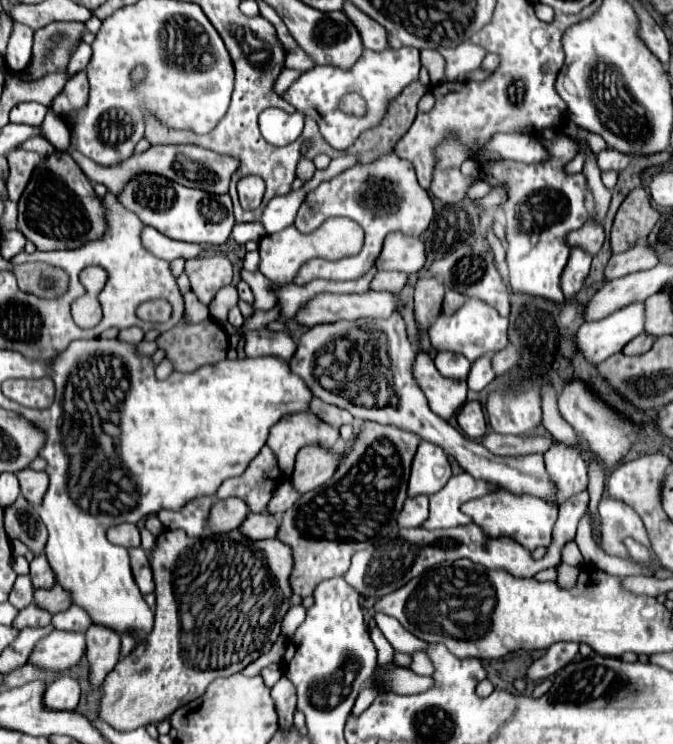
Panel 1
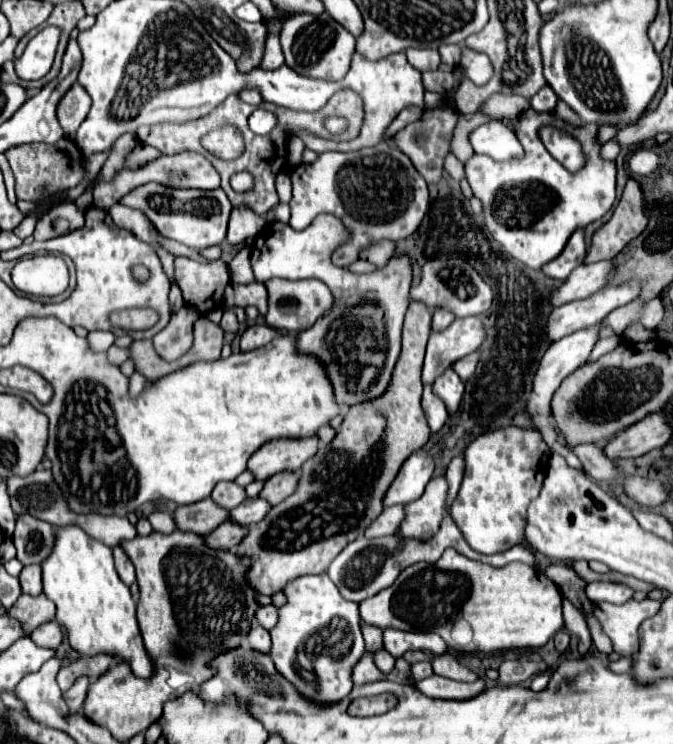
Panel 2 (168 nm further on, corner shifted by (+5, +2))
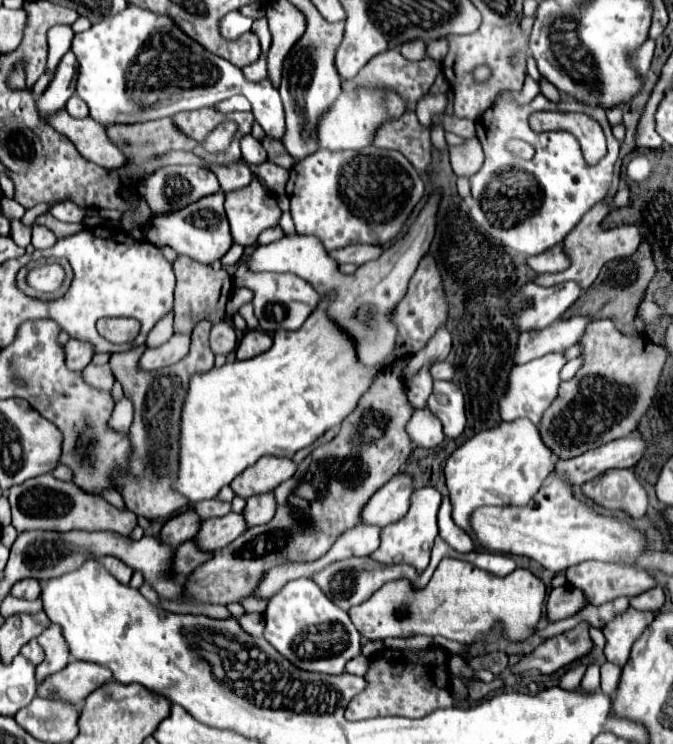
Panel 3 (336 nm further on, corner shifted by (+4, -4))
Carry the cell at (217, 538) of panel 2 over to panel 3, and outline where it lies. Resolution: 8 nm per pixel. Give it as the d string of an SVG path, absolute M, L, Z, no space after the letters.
M185 541L175 549L175 557L173 557L173 565L175 565L175 573L181 575L189 575L191 571L195 571L199 565L207 563L209 557L213 557L211 551L203 551L199 549L199 545L193 545L193 541Z

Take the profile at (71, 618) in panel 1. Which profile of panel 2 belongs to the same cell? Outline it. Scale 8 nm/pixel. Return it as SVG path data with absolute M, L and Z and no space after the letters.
M56 621L44 623L44 625L40 625L38 629L32 631L30 639L38 647L52 647L52 649L56 649L60 645L60 641L62 641L62 627Z

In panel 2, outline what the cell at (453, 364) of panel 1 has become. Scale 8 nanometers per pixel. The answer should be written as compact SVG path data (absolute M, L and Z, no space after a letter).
M446 369L444 375L440 375L432 383L432 391L434 391L434 395L438 395L444 401L448 415L454 415L460 407L462 395L464 395L464 383L460 381L460 377L452 369Z

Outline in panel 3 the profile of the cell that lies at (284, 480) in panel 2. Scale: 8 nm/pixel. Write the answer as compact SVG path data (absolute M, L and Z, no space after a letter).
M265 493L265 495L253 495L247 499L247 505L243 509L245 513L245 521L249 521L249 527L267 523L273 519L277 509L277 501L273 493Z

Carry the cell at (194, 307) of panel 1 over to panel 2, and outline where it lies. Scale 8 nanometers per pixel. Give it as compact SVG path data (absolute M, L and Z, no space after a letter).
M184 305L172 315L170 323L154 335L154 349L164 361L176 361L192 347L192 325L198 317L200 313L196 309Z

